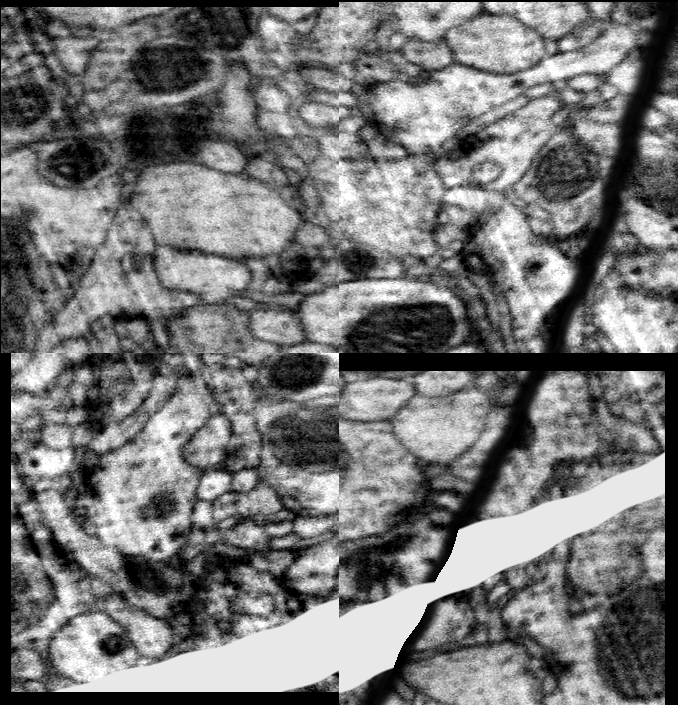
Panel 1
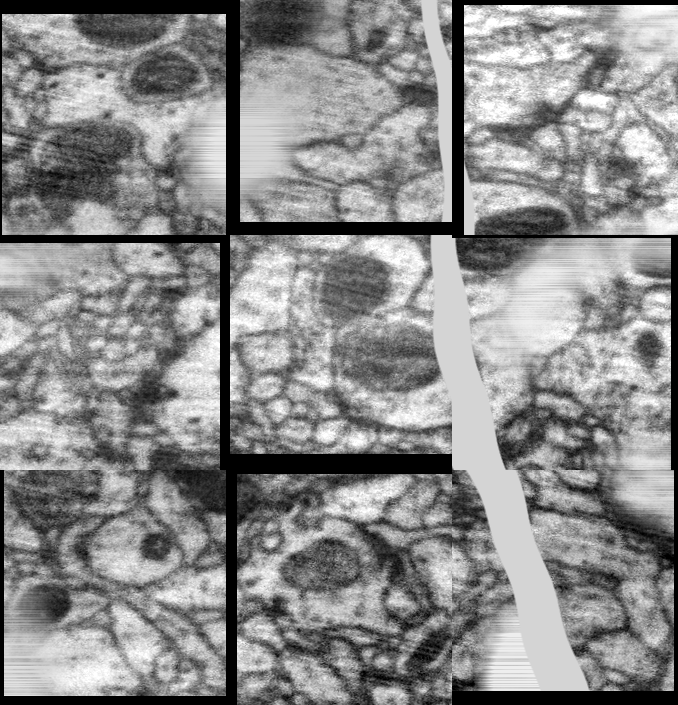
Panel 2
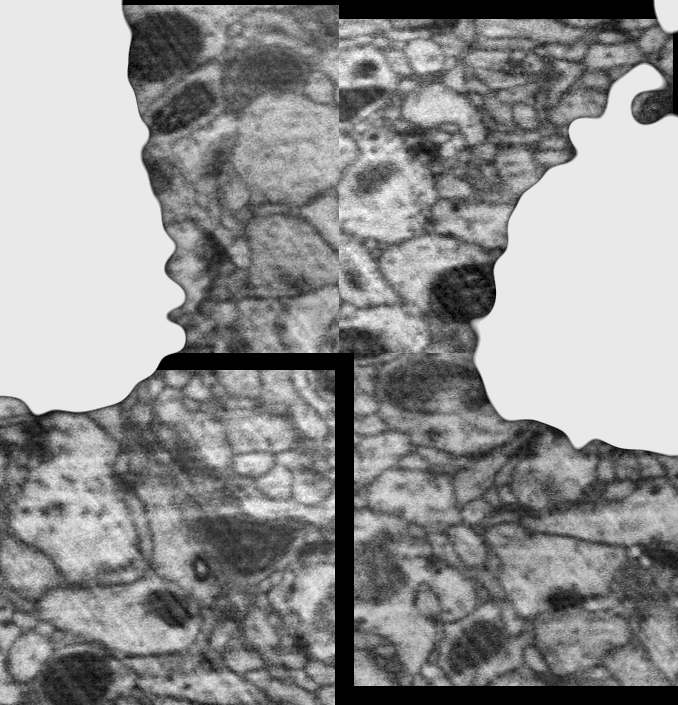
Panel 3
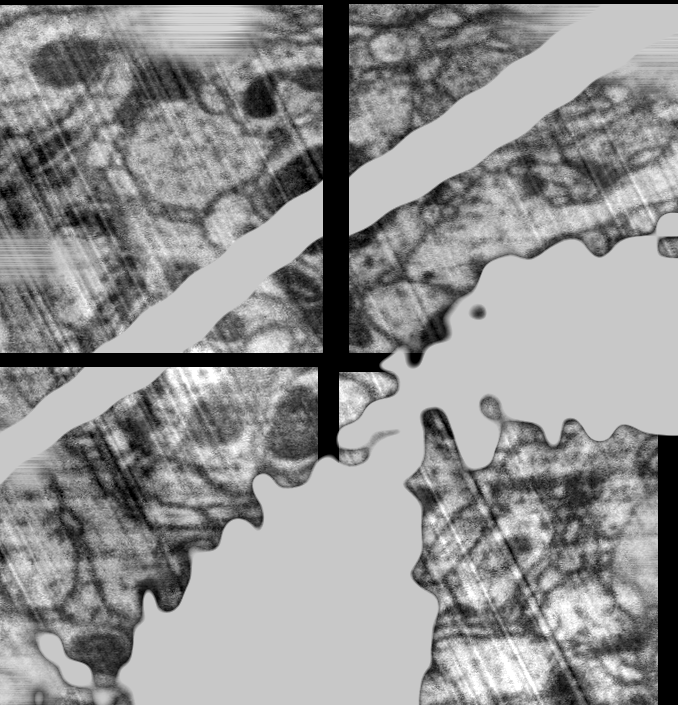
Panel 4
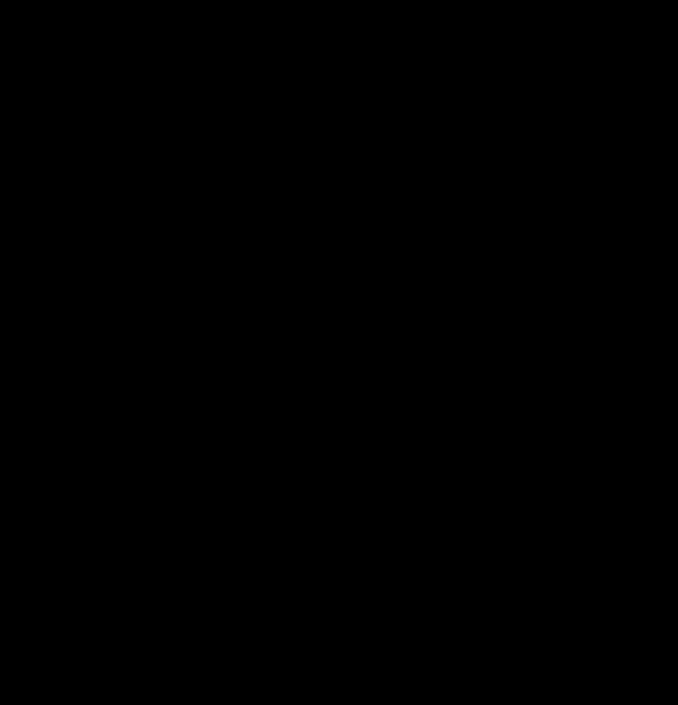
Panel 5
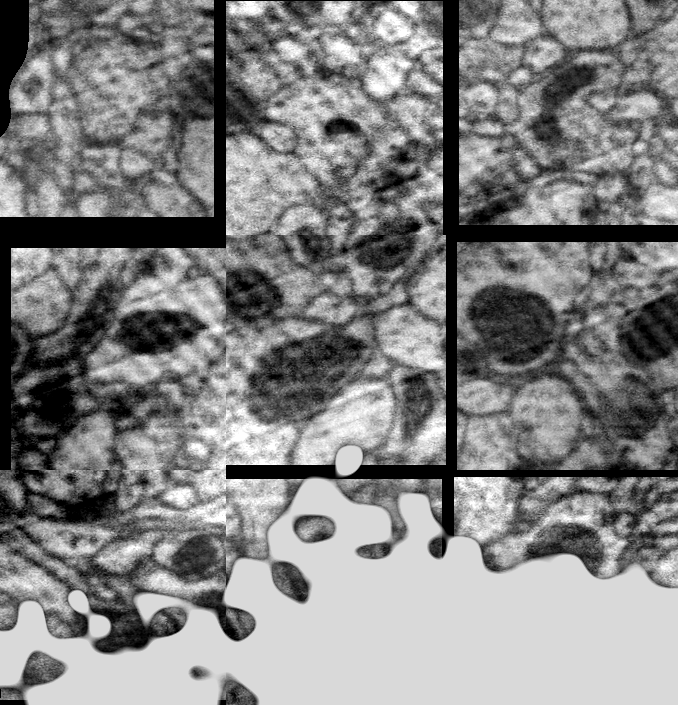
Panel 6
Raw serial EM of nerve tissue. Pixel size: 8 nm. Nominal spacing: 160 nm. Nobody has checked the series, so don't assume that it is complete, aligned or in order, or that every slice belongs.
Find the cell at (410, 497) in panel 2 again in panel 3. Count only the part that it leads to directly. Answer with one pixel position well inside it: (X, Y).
(470, 485)

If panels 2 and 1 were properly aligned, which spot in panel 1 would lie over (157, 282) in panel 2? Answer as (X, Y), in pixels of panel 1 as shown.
(91, 368)

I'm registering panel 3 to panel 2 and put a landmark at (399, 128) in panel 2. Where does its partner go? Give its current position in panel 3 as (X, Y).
(380, 193)

